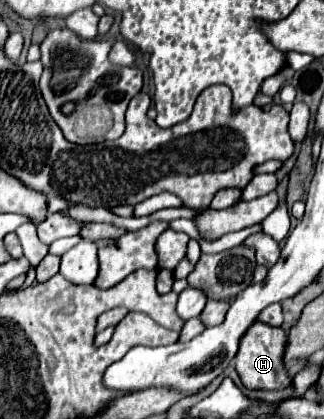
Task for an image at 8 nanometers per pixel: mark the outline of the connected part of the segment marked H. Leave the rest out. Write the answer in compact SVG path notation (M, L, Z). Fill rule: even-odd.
M256 321L240 341L240 349L234 357L236 371L242 379L242 385L252 391L282 391L286 389L292 379L288 369L284 367L284 351L286 351L286 333L280 327L262 325Z

